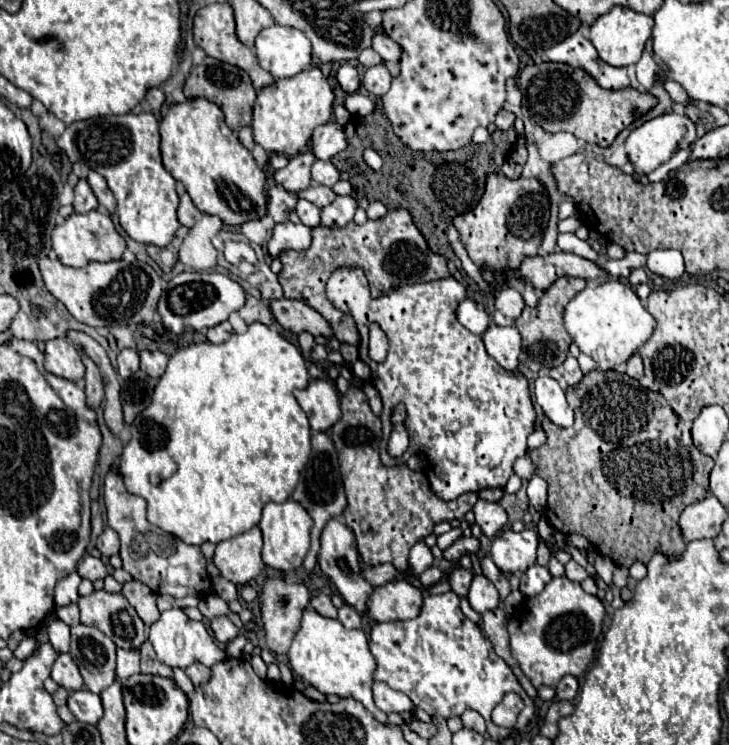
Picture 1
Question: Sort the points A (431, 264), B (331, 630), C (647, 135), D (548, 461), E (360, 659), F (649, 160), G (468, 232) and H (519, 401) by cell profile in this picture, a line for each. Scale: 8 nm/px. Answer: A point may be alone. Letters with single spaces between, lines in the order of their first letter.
A
B E
C F
D
G
H

